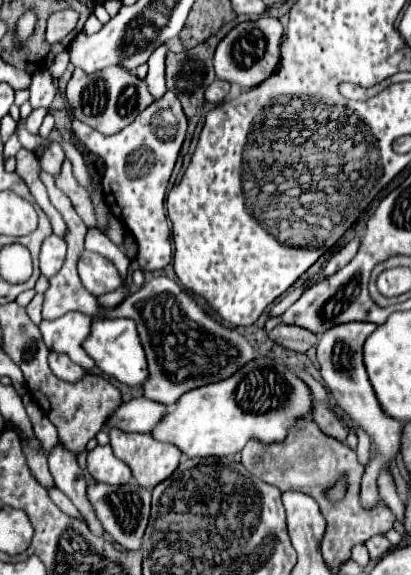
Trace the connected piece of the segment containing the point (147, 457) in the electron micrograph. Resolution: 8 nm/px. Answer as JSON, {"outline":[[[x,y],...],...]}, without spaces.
{"outline":[[[109,430],[113,454],[123,460],[141,488],[161,484],[179,466],[181,450],[173,444],[157,442],[151,434],[125,434]]]}

